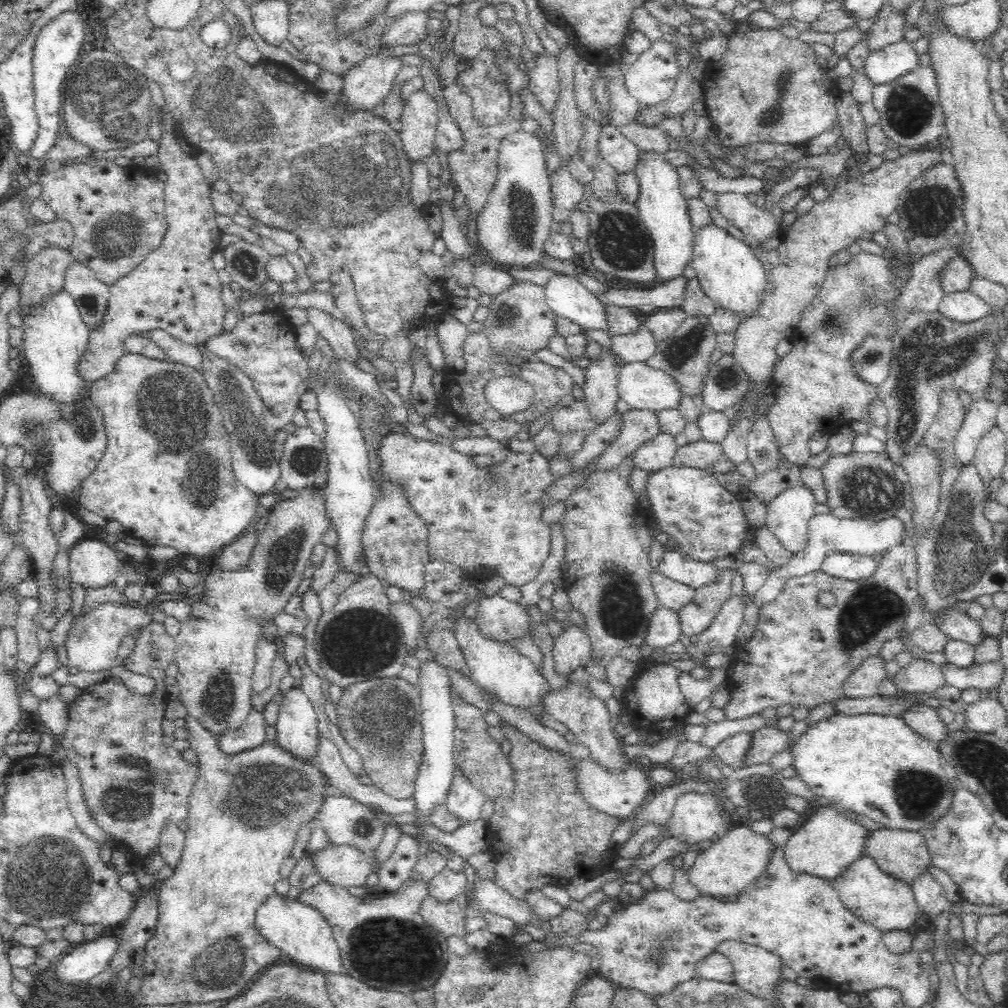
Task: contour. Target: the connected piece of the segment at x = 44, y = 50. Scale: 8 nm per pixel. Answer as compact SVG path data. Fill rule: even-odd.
M76 9L58 13L43 24L32 47L31 69L33 73L33 92L38 128L36 140L30 146L29 155L41 159L60 140L62 135L62 87L66 74L75 66L80 46L82 46L82 18Z

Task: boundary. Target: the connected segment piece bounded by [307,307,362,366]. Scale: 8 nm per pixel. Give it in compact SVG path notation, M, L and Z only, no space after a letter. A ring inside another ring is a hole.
M315 307L307 308L307 314L316 332L329 342L338 359L342 358L352 366L360 362L362 355L348 325Z

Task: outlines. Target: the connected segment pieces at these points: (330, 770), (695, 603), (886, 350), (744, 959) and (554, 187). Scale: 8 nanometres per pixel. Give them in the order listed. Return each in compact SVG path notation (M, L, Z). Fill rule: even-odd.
M320 736L317 764L322 776L325 776L325 786L336 788L338 792L342 792L352 800L357 800L364 805L373 804L387 814L405 813L415 808L416 799L413 796L396 800L374 785L360 783L343 761L339 748L323 736Z
M737 568L724 570L722 581L695 590L692 602L678 612L684 635L693 639L710 627L722 604L735 591L733 577L736 573Z
M868 336L852 354L851 360L854 358L856 372L862 379L877 386L889 375L892 358L890 338Z
M721 940L715 951L727 956L734 965L734 984L779 1006L773 997L773 986L781 975L783 962L777 954L740 940Z
M564 167L549 172L552 193L552 221L566 223L577 210L576 205L583 197L583 185Z

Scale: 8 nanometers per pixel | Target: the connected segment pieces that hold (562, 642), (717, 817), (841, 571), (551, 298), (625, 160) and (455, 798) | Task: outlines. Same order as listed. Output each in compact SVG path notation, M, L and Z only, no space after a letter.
M571 625L554 638L552 646L554 672L568 679L576 668L582 668L592 656L589 636Z
M686 792L678 796L668 818L670 836L689 845L715 840L722 832L722 809L713 794Z
M830 552L821 565L825 574L845 580L864 580L872 576L876 568L876 557L846 552Z
M556 273L544 286L548 306L556 316L569 318L586 330L612 337L602 301L584 287L575 275Z
M603 126L601 154L616 172L636 170L640 160L639 152L640 150L620 132L618 127Z
M454 762L452 778L445 798L448 812L462 819L462 822L480 819L481 807L486 801L484 793L464 773L464 769Z

